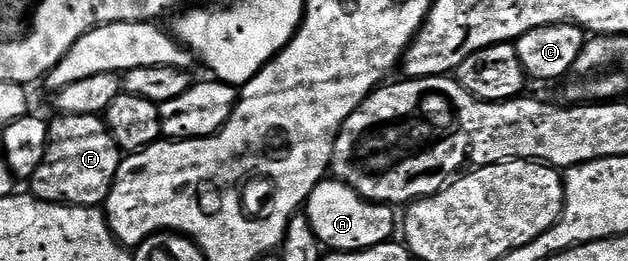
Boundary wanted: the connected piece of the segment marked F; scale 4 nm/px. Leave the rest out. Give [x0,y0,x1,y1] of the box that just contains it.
[30,113,122,206]

